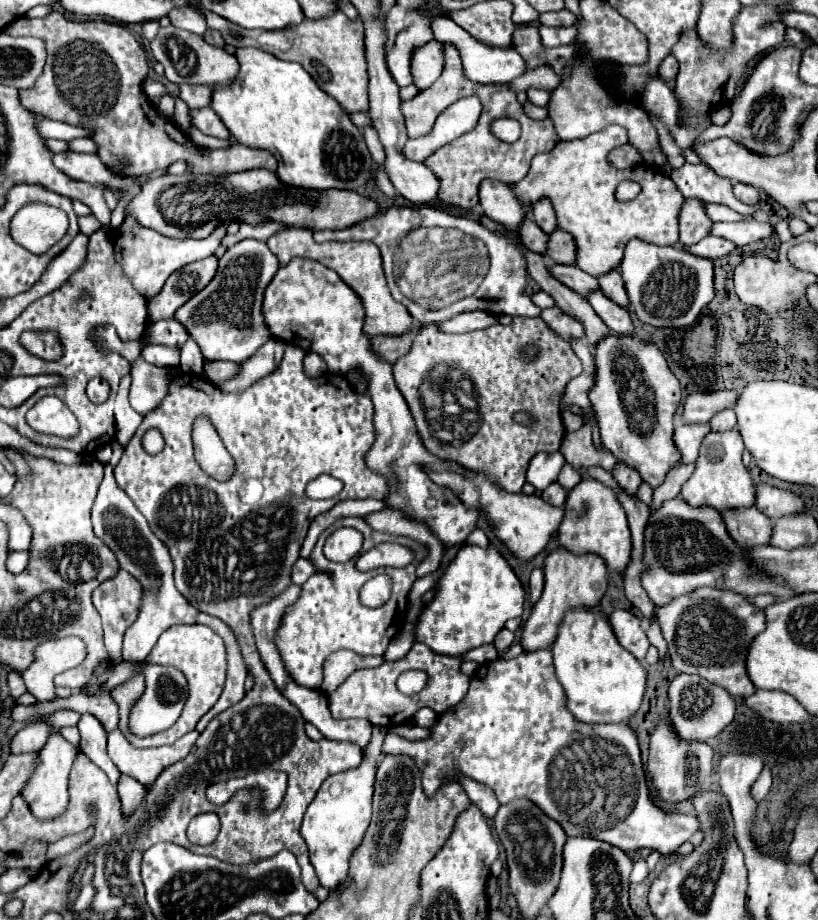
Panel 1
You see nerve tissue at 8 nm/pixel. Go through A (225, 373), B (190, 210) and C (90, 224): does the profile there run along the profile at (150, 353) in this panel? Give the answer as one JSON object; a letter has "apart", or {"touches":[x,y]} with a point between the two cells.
{"A":"apart","B":"apart","C":"apart"}

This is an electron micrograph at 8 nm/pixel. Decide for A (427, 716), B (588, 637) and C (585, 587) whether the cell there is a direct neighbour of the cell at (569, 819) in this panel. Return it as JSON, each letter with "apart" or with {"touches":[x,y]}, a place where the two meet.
{"A":{"touches":[434,721]},"B":{"touches":[566,701]},"C":{"touches":[536,649]}}

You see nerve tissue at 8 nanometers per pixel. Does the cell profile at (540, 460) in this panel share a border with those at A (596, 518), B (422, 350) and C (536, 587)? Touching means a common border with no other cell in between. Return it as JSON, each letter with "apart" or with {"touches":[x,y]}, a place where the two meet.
{"A":"apart","B":{"touches":[533,457]},"C":"apart"}

